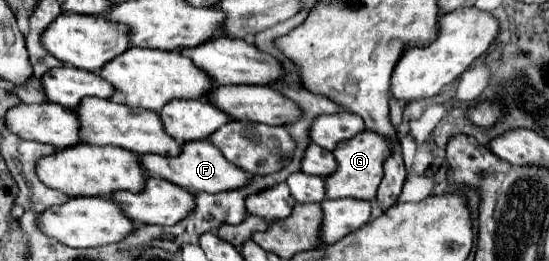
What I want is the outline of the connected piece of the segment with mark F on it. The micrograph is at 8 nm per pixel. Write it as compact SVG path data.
M205 139L199 141L187 141L183 143L183 153L175 155L175 157L161 157L161 155L139 155L141 167L145 169L145 173L149 173L151 177L161 177L167 179L169 183L175 183L191 193L195 191L205 191L205 193L219 193L219 191L229 191L229 189L237 189L249 183L251 175L239 167L235 167L233 163L229 163L219 149L215 149L211 143L207 143Z

